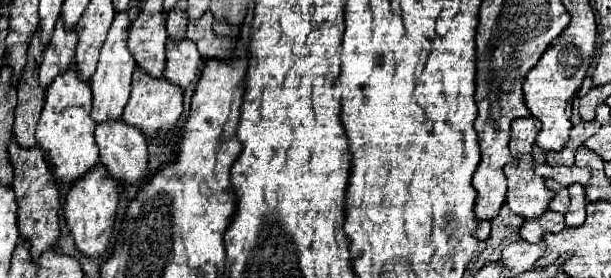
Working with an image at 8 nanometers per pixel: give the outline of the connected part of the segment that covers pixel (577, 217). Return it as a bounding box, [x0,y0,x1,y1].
[564,184,586,228]

